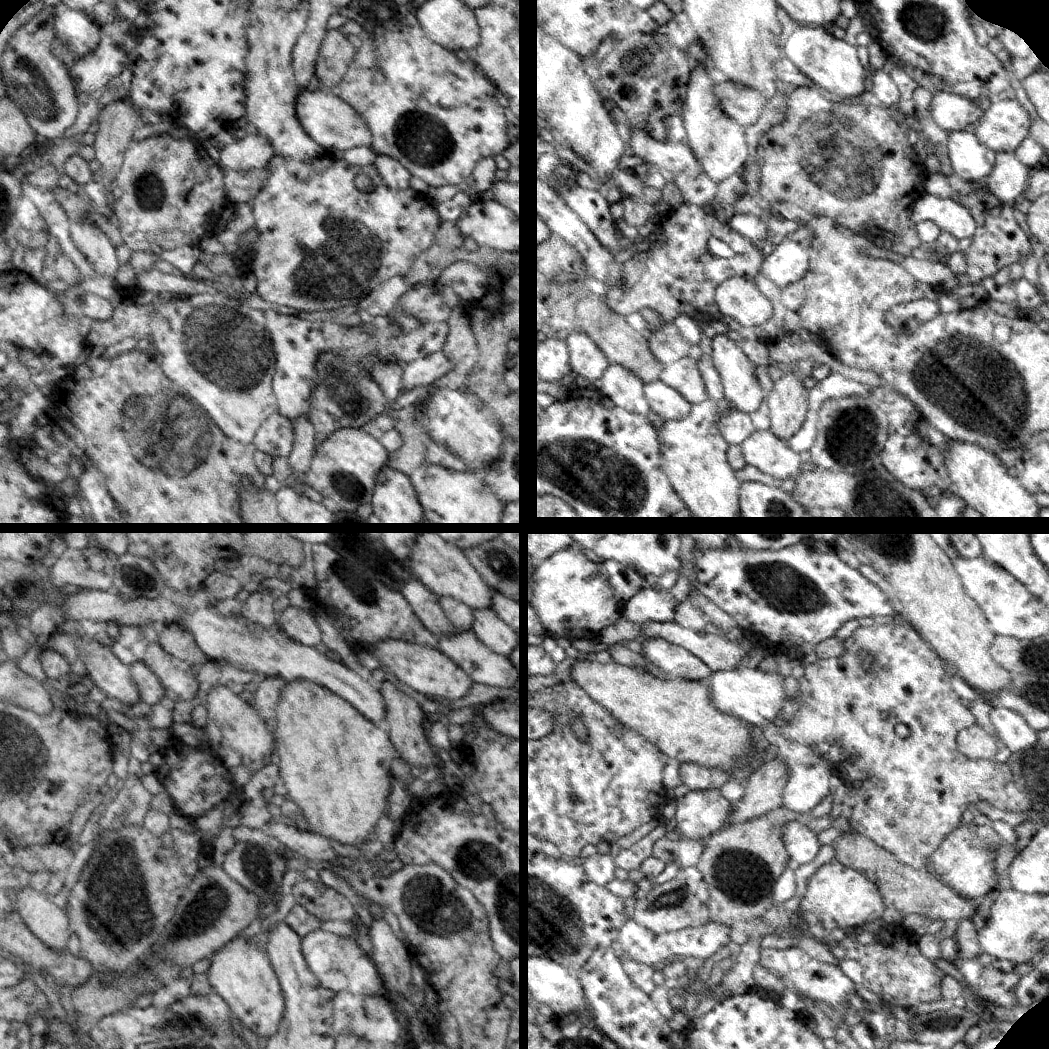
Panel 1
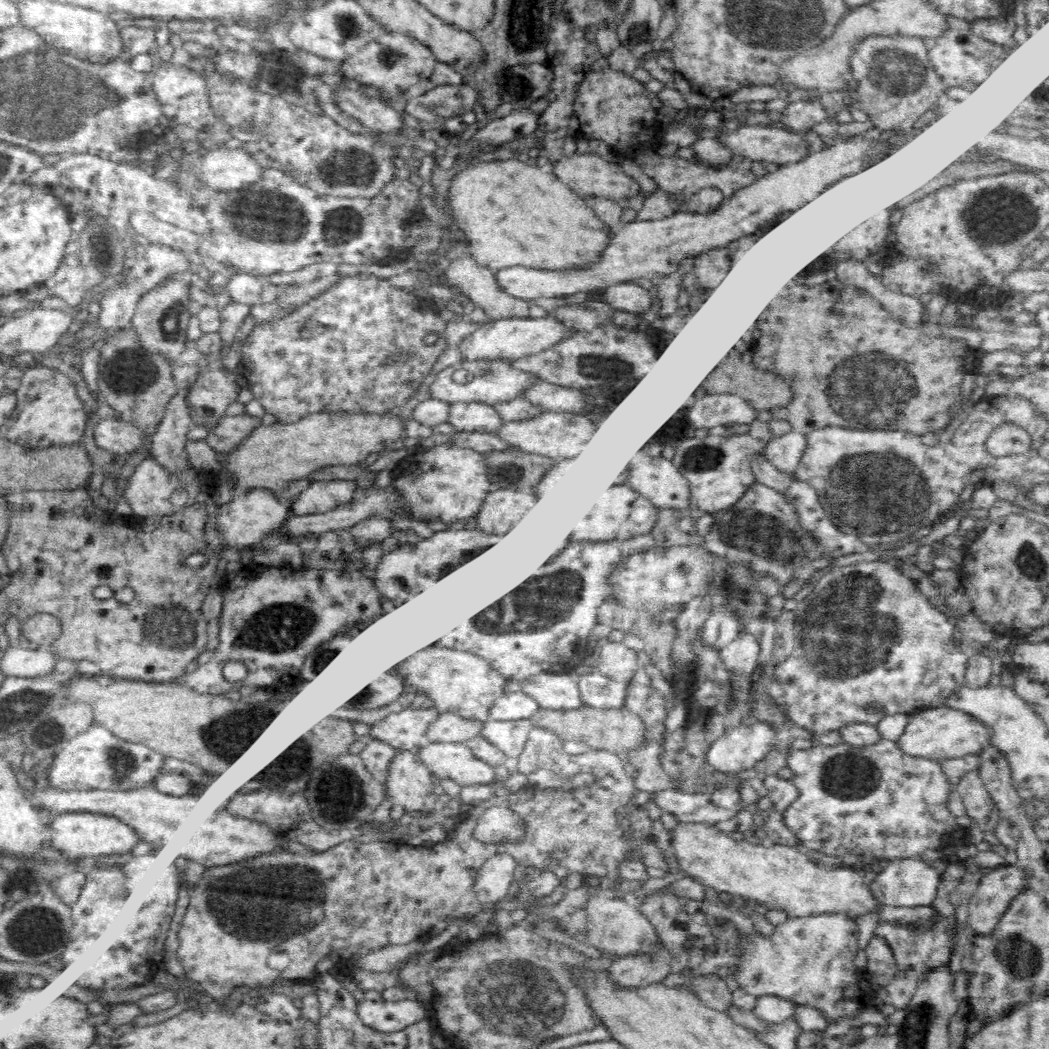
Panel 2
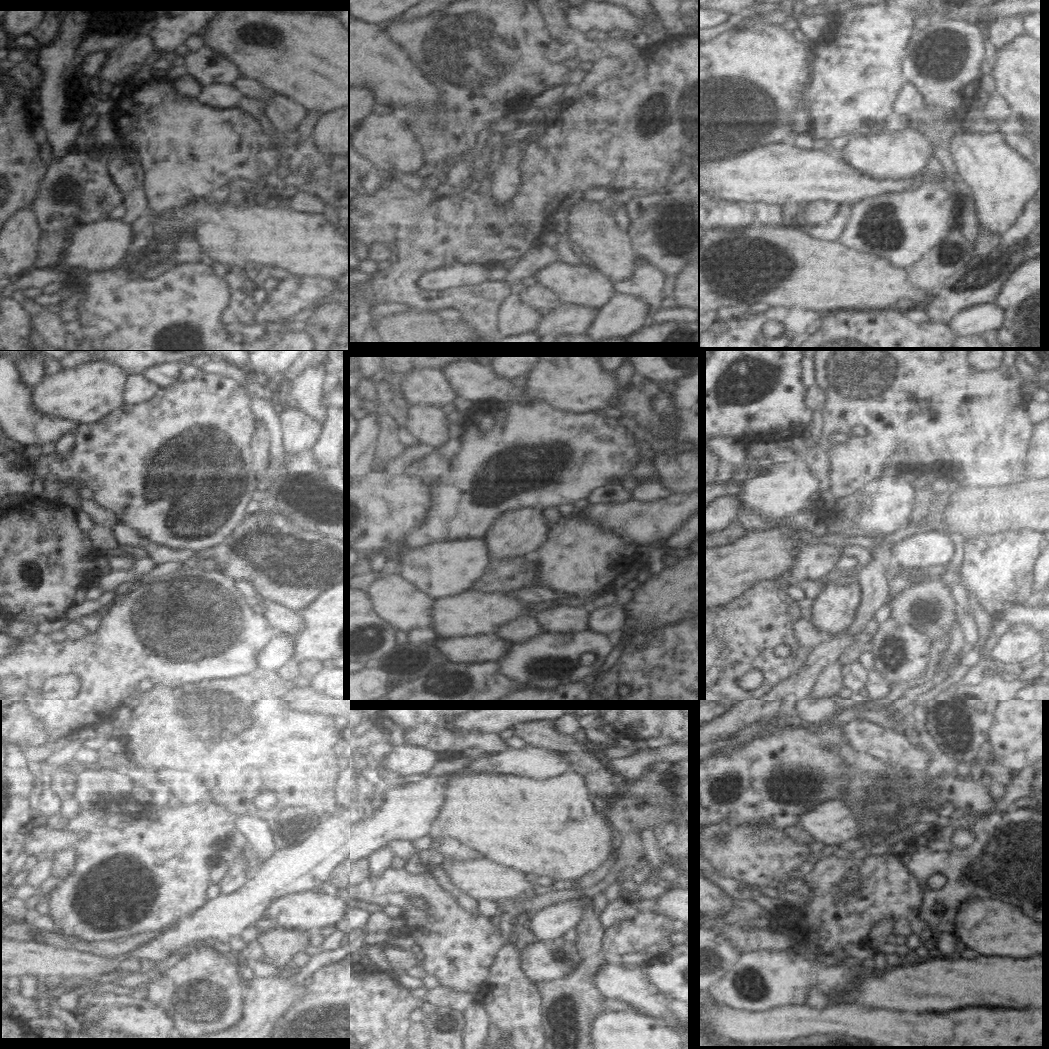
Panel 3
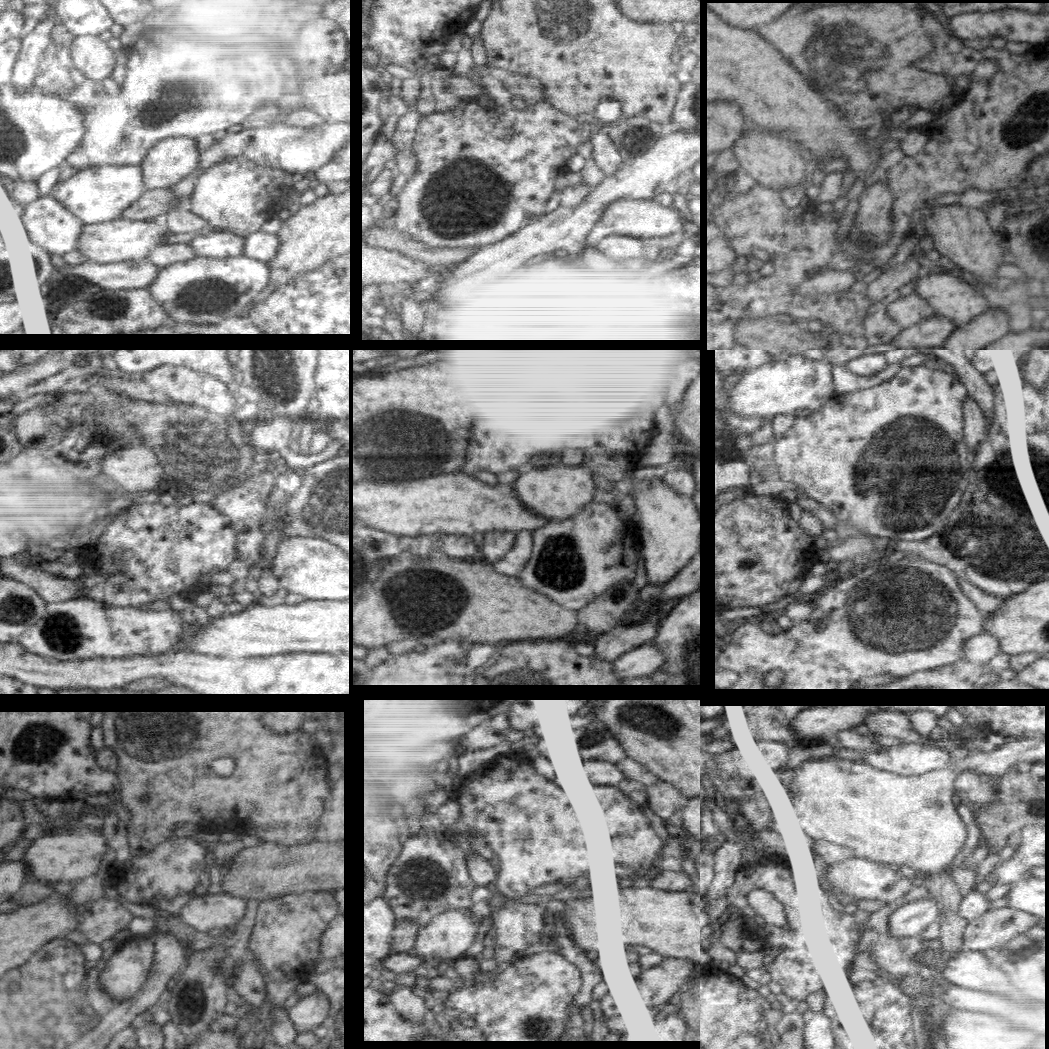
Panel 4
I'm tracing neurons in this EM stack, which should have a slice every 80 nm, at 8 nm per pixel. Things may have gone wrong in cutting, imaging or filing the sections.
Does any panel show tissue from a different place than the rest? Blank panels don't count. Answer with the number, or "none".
none

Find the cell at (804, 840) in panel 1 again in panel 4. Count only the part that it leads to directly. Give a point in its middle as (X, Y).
(208, 913)

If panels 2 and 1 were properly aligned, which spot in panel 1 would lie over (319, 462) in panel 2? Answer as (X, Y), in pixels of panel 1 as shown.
(649, 689)

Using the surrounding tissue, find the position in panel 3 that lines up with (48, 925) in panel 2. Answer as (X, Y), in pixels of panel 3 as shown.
(928, 55)

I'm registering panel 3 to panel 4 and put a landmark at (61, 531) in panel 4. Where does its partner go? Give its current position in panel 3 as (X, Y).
(747, 886)

